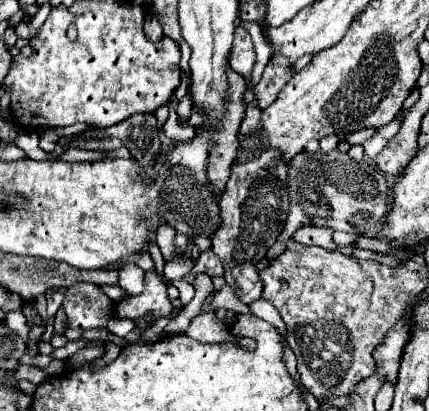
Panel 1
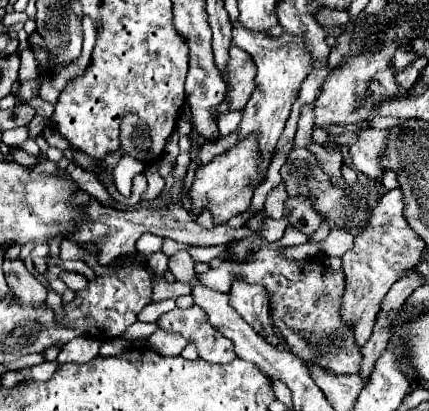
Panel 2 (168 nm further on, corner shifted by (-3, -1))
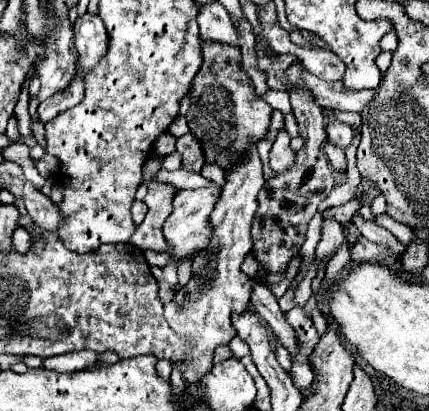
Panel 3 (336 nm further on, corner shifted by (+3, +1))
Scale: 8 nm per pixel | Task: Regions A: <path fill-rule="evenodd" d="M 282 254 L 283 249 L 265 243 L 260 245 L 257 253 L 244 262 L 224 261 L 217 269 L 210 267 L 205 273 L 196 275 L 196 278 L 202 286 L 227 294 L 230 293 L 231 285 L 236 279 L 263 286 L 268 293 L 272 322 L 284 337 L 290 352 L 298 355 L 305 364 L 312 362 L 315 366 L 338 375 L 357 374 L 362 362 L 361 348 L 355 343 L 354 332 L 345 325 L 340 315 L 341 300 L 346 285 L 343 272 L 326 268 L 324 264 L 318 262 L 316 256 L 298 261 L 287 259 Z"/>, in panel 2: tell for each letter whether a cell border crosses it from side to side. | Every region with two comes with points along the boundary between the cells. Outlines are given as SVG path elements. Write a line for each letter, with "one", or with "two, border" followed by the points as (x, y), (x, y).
A: one

